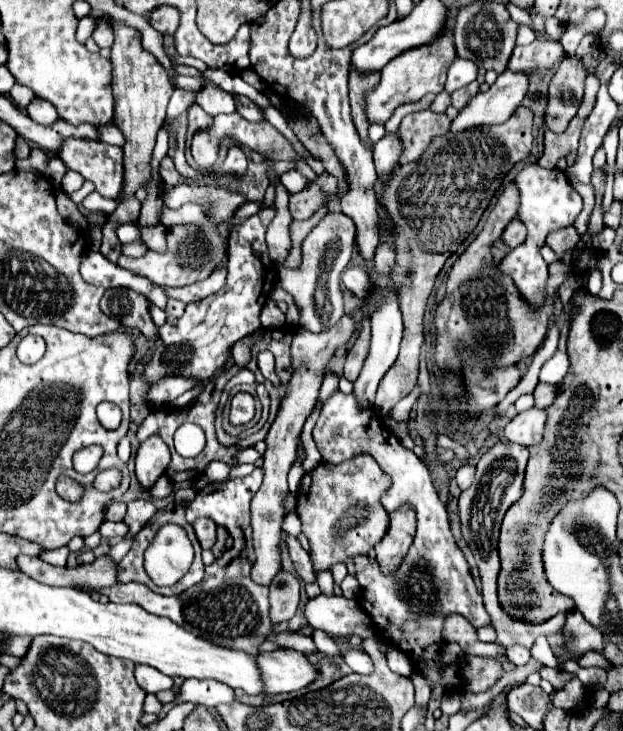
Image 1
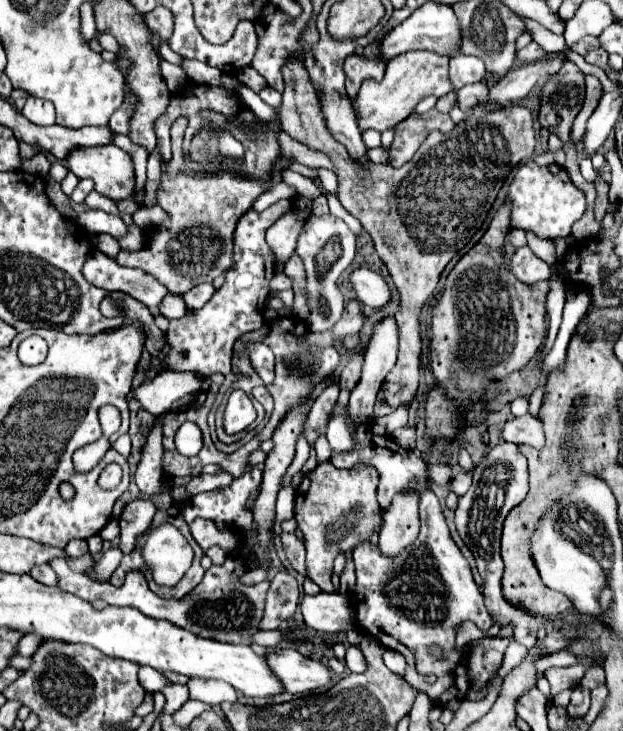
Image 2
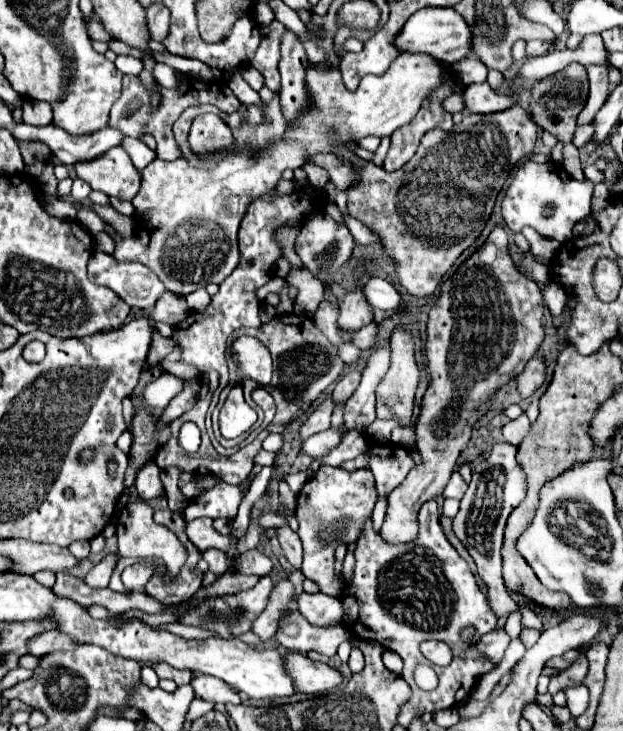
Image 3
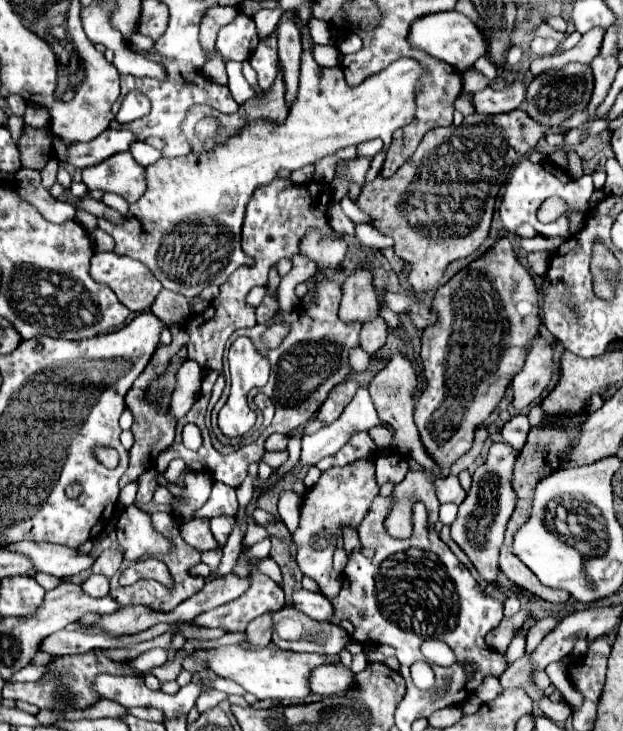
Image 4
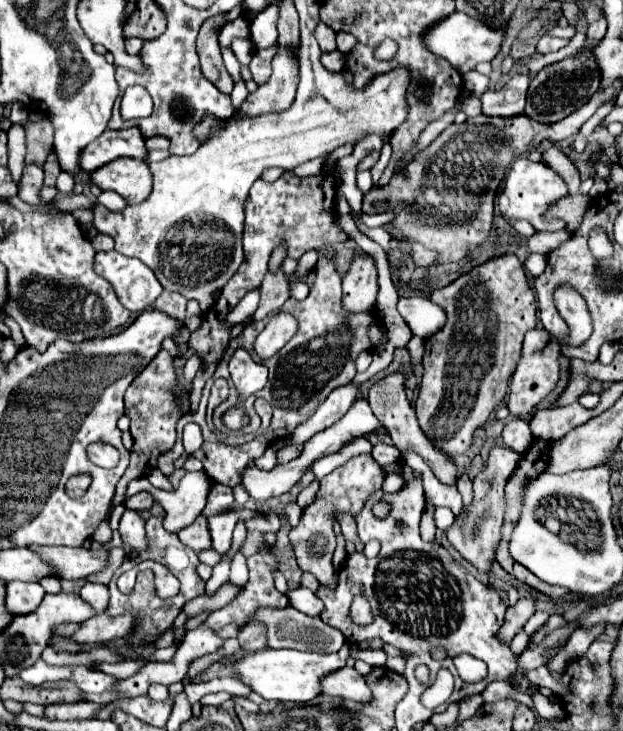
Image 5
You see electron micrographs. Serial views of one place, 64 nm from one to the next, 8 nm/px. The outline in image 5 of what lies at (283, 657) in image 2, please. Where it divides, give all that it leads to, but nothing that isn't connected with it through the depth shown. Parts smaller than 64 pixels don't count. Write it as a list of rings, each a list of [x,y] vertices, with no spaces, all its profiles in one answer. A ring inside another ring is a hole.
[[[342,668],[338,672],[332,672],[322,680],[322,692],[326,696],[352,700],[360,704],[368,704],[372,700],[372,692],[366,686],[364,676],[354,668]]]

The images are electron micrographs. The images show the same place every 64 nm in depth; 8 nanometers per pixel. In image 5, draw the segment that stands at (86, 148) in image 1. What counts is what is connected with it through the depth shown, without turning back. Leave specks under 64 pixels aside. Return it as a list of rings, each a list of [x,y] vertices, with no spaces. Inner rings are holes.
[[[114,160],[90,174],[90,180],[102,190],[118,192],[126,204],[140,204],[152,192],[152,174],[146,162]]]

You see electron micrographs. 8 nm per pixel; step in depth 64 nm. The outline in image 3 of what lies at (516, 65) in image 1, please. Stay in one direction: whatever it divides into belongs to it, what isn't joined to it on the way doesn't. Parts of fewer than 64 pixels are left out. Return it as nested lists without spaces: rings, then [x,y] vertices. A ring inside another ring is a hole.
[[[530,40],[530,42],[526,44],[526,54],[528,54],[528,56],[542,56],[542,54],[546,54],[546,52],[550,52],[550,44],[548,44],[548,42]]]

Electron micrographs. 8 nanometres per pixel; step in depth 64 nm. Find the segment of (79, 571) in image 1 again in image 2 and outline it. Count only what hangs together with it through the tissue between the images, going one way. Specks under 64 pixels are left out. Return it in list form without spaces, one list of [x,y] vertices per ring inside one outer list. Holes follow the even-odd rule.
[[[36,566],[36,568],[32,568],[30,574],[32,574],[34,580],[38,580],[38,582],[42,582],[46,586],[56,586],[56,574],[54,574],[54,570],[50,566]]]

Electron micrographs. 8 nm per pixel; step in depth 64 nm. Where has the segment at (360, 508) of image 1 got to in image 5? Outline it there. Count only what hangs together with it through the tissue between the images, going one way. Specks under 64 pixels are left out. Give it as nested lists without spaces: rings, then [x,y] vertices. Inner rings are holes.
[[[358,454],[350,458],[346,464],[338,466],[332,474],[322,478],[316,502],[308,510],[304,510],[298,526],[290,530],[290,540],[298,566],[304,572],[314,574],[320,584],[334,586],[338,579],[337,571],[332,566],[332,554],[336,548],[336,534],[333,530],[334,512],[358,514],[368,496],[374,494],[382,486],[382,482],[384,482],[382,466],[372,458],[372,454]]]

